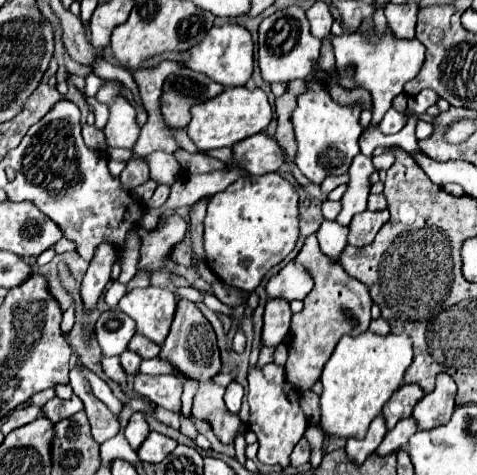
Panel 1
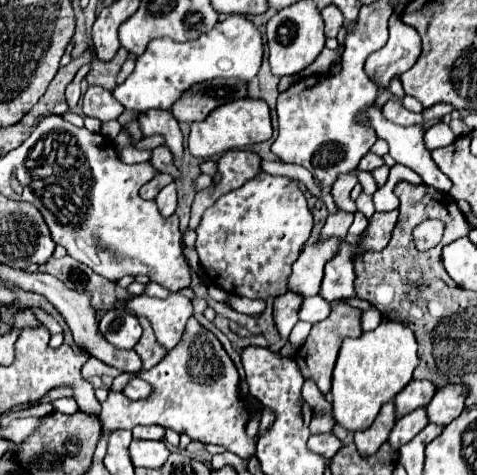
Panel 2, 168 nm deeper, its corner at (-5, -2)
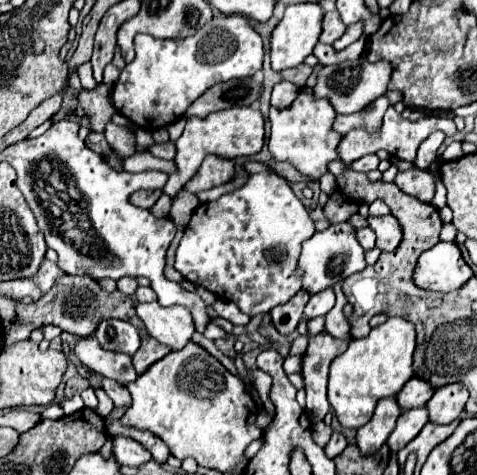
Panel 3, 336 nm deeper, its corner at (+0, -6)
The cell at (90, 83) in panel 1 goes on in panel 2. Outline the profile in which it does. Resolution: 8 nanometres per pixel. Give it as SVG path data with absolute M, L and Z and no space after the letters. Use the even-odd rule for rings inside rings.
M242 14L226 16L198 40L174 42L170 38L156 38L148 44L146 52L136 58L134 72L126 78L124 84L116 86L112 96L126 110L134 110L138 114L152 108L170 110L174 102L194 84L212 78L252 80L262 64L262 46L260 30Z

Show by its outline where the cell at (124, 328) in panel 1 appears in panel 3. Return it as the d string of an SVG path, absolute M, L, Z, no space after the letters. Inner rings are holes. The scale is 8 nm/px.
M117 318L101 320L101 324L95 330L95 338L105 350L111 352L123 352L133 356L139 350L139 332L133 328L133 324Z

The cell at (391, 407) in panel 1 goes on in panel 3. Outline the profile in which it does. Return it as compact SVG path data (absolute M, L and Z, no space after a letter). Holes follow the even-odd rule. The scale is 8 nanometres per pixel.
M413 376L397 394L397 402L401 406L401 410L413 410L413 408L421 408L429 402L429 398L433 396L433 386L427 380L421 380L417 376Z

